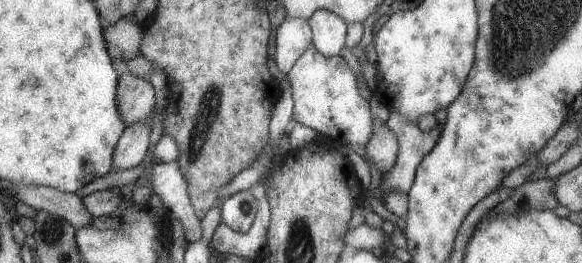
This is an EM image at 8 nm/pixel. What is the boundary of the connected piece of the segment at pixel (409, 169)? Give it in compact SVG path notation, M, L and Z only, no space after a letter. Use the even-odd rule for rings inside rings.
M394 110L385 124L397 135L400 153L395 166L382 173L379 193L383 195L390 190L408 193L416 179L417 167L441 137L442 123L438 122L434 129L424 132L414 122L410 123L398 110Z

